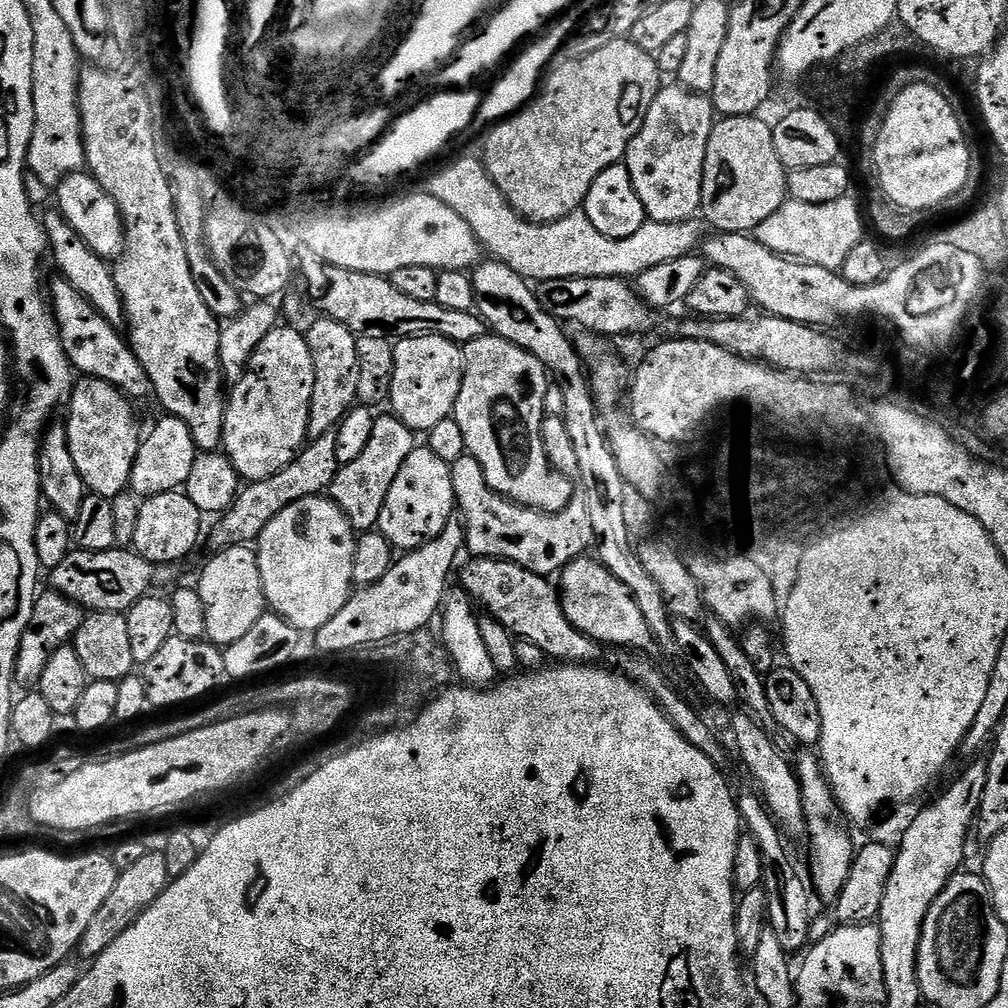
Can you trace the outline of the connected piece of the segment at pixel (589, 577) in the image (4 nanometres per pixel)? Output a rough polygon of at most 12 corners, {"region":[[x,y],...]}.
{"region":[[598,559],[558,576],[566,619],[601,646],[652,651],[631,591]]}

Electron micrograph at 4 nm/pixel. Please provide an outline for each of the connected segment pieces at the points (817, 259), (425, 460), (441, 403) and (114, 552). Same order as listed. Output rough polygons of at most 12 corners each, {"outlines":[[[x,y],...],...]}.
{"outlines":[[[847,195],[785,199],[754,229],[777,256],[833,270],[865,239]],[[426,446],[390,482],[378,532],[413,552],[454,516],[452,469]],[[444,337],[395,341],[391,415],[426,434],[453,415],[462,360]],[[124,546],[70,550],[51,587],[88,612],[127,613],[172,580]]]}

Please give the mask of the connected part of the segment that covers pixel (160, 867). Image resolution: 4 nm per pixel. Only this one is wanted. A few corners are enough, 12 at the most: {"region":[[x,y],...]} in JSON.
{"region":[[163,853],[116,878],[78,952],[101,956],[166,889]]}

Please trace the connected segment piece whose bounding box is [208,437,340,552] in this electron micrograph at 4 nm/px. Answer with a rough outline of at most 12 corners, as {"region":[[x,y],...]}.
{"region":[[317,437],[221,513],[209,551],[255,543],[286,506],[327,491],[340,466]]}

